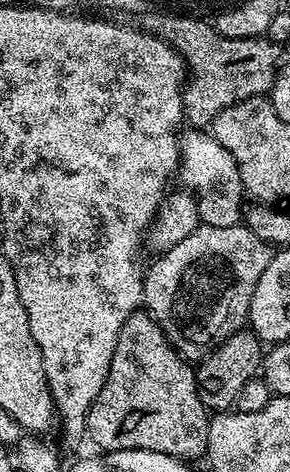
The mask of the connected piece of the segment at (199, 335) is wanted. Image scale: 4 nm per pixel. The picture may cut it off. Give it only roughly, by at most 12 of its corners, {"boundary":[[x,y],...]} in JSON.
{"boundary":[[199,224],[142,296],[194,364],[247,325],[272,248]]}

